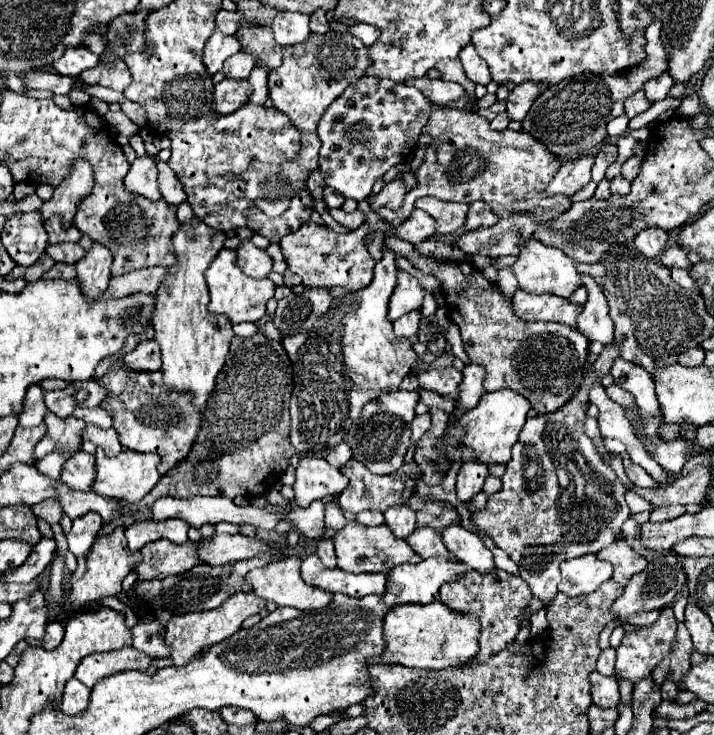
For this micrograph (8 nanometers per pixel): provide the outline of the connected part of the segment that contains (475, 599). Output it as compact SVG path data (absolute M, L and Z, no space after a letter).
M502 569L496 571L496 575L476 575L476 571L462 573L458 579L448 581L440 587L440 599L442 603L448 603L448 607L464 611L464 613L474 613L480 617L480 651L478 651L478 661L488 659L488 655L500 651L506 643L516 639L520 625L516 621L518 613L528 605L532 597L532 591L528 583L518 575L510 575Z

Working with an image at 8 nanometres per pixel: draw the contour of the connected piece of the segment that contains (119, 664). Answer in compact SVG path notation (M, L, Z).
M124 647L124 649L118 649L118 651L94 653L94 655L84 657L80 661L74 677L80 679L86 687L94 687L100 679L114 675L118 671L128 671L128 669L146 671L148 675L154 675L158 671L150 657L136 651L134 647Z

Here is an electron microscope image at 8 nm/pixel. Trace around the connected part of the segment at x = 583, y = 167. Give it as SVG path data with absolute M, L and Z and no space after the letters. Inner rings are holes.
M590 155L584 159L572 159L572 163L562 163L558 173L550 181L546 193L574 197L584 185L590 183L592 165L594 165L594 157Z

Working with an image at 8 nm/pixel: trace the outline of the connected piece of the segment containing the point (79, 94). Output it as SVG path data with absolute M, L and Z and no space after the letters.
M76 87L68 93L68 97L70 97L70 101L72 101L74 107L82 107L82 105L90 103L90 95L86 91L82 91L82 89L76 89Z

